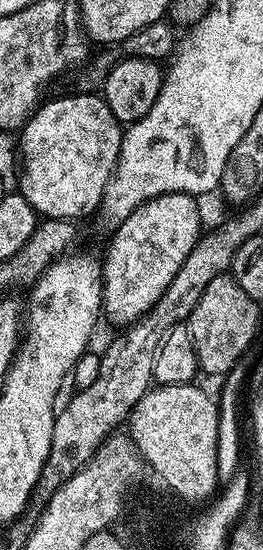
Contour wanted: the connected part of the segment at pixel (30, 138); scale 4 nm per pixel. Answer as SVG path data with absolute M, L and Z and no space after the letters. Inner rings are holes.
M103 95L60 96L49 104L41 103L18 136L18 164L24 167L20 195L44 218L75 221L76 216L95 213L116 168L121 135L122 126L110 114Z

